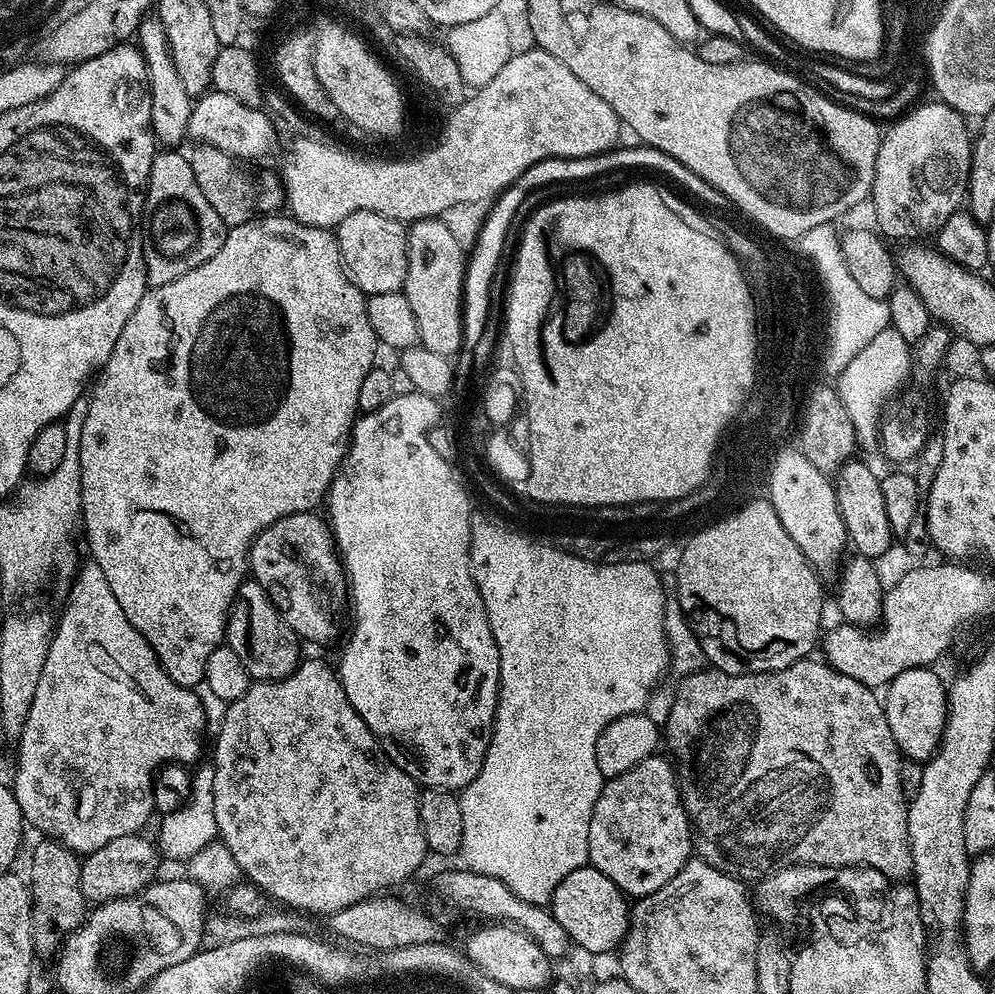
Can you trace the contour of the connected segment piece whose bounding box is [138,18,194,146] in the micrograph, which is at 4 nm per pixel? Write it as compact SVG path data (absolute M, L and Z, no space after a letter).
M146 18L141 22L138 47L148 64L147 95L152 109L152 133L161 145L180 146L176 144L182 143L188 136L188 119L192 113L194 98L186 94L182 78L178 78L178 70L174 70L174 58L170 54L166 30L158 18Z

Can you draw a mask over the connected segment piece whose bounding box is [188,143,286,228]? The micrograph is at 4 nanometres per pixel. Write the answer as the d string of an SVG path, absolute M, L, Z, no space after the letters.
M206 143L194 147L196 148L188 156L194 178L225 227L241 225L242 222L255 219L257 214L274 214L283 209L286 202L284 185L275 171L262 173L258 180L248 174L235 157L217 147L210 147Z

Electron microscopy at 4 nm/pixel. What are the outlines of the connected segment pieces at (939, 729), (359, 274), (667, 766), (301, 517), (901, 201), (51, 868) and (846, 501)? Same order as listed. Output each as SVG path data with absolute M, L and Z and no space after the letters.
M935 667L911 668L889 682L882 696L886 722L894 734L901 757L927 762L940 749L940 739L948 721L948 688L946 680L936 673Z
M358 210L342 218L342 222L334 229L334 235L340 247L340 260L344 263L344 269L348 271L348 277L365 297L374 294L390 294L403 289L408 265L408 228L405 221L386 218L386 214L378 214L374 210Z
M650 755L626 774L611 777L590 814L588 864L606 874L628 898L662 890L694 856L692 822L680 800L677 769L667 755L660 755Z
M315 511L290 514L262 530L248 551L248 566L251 579L266 590L280 617L301 641L324 644L340 632L335 608L340 584L342 588L342 561L327 519L316 515L320 514Z
M917 103L903 116L893 119L881 137L870 204L876 207L879 231L893 241L916 242L919 241L916 240L919 236L935 237L940 228L946 226L946 218L961 211L966 200L974 136L971 131L968 133L969 121L962 113L951 108L949 104L935 103Z
M44 838L41 841L41 844L36 844L32 848L32 876L30 875L30 887L32 889L32 941L36 947L36 956L40 958L50 955L52 951L53 955L68 939L69 934L75 932L83 924L86 915L86 901L80 885L81 857L55 838Z
M860 458L850 459L836 473L834 487L838 498L838 510L848 531L848 543L854 549L855 555L874 561L880 554L885 554L886 550L893 546L894 537L890 530L890 521L886 518L886 505L882 499L878 472L870 465L863 464Z

